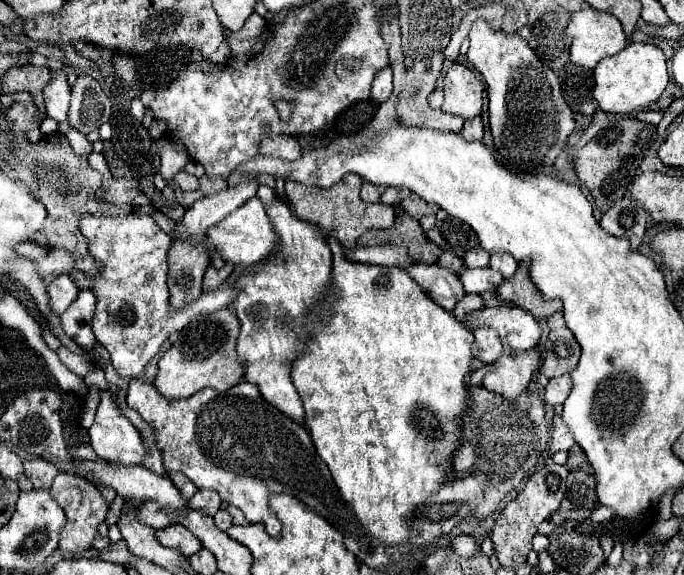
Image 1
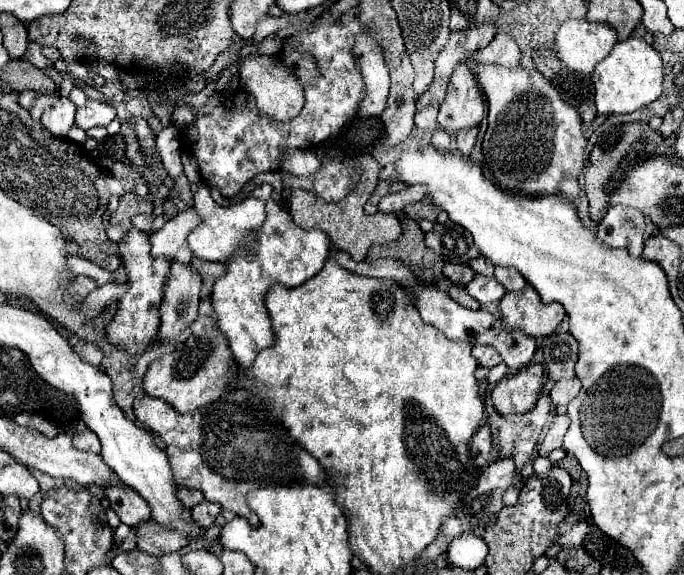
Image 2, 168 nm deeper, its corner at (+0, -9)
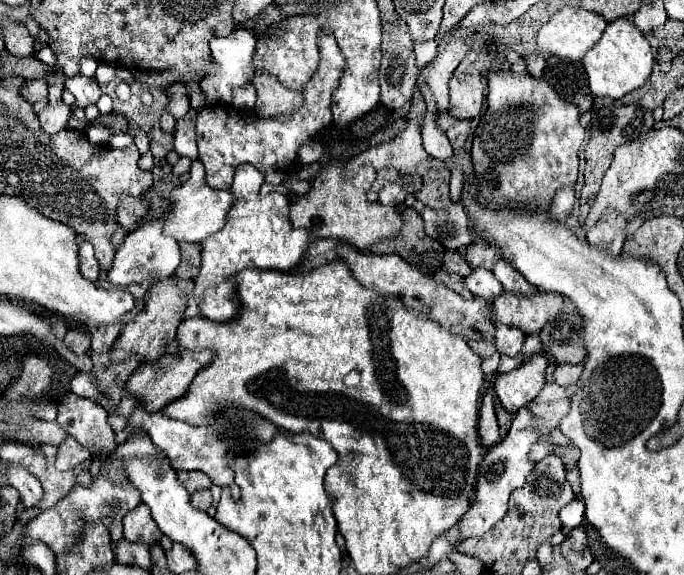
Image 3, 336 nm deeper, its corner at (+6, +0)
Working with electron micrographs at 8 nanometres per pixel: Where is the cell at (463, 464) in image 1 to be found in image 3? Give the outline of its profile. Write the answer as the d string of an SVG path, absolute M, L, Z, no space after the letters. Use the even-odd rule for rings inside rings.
M485 395L483 403L481 403L481 411L479 411L479 441L483 447L491 447L497 443L499 439L499 425L497 425L497 417L495 417L495 409L493 409L493 395Z

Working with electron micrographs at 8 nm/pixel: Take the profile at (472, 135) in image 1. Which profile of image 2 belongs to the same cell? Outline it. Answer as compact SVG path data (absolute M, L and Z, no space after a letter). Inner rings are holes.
M477 128L461 130L461 132L457 134L457 150L459 150L463 156L469 156L471 150L473 150L475 138L477 138Z

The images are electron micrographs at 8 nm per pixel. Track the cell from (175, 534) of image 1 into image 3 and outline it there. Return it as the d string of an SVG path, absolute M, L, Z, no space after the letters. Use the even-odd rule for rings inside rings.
M139 503L123 517L123 535L133 543L145 545L159 543L159 539L163 537L163 533L157 531L157 525L151 519L151 511L149 507L145 507L145 503Z

